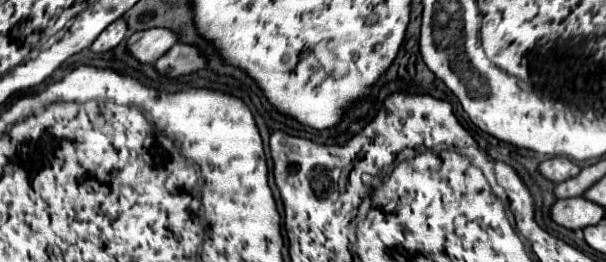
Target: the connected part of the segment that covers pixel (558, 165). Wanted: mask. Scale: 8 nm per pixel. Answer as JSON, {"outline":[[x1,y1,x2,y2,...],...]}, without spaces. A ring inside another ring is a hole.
{"outline":[[552,157,552,159,546,159,538,165,538,171,542,177,558,183,558,181,566,181,574,175,580,173,580,167,574,165,572,161,564,159,564,157]]}

